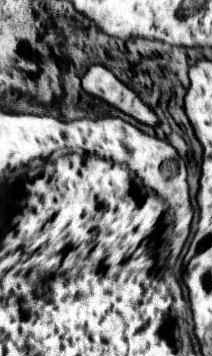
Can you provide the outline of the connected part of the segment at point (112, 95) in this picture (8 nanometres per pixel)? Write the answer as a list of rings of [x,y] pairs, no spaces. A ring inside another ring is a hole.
[[[89,66],[87,74],[81,80],[81,88],[87,94],[111,104],[113,108],[133,116],[135,120],[139,120],[143,124],[155,126],[159,122],[157,116],[153,114],[153,110],[147,104],[143,104],[131,88],[127,88],[123,82],[119,82],[113,76],[113,72],[109,72],[103,66]]]

